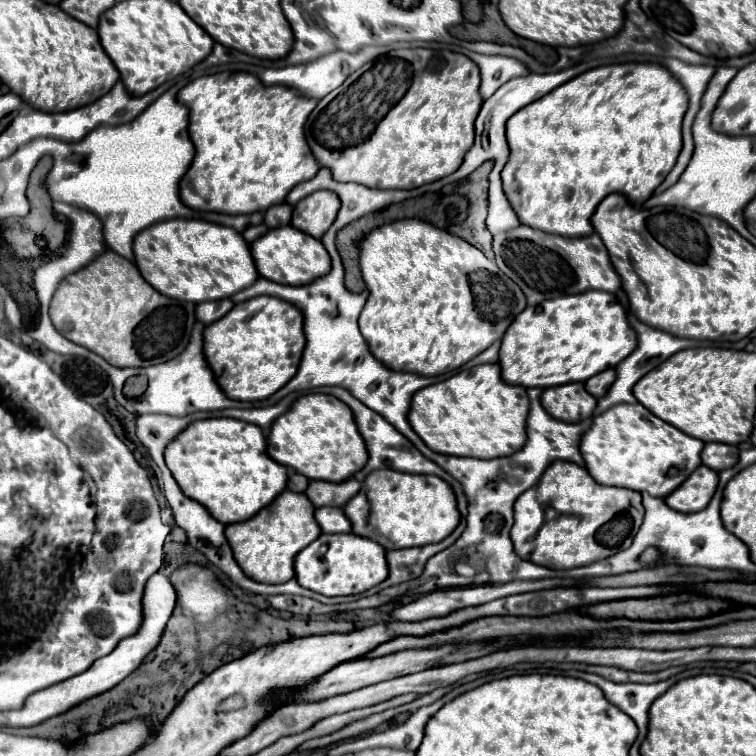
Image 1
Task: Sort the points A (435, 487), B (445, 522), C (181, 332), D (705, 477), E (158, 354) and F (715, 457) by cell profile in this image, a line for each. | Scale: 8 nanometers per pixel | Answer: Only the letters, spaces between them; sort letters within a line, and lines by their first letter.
A B
C E
D
F

